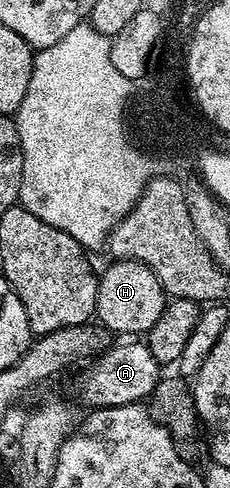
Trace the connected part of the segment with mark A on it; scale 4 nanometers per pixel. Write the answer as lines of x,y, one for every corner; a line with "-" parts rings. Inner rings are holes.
129,339
126,345
114,344
104,353
96,358
90,364
89,370
81,377
81,397
89,404
89,407
104,407
107,405
135,405
144,402
146,398
152,394
153,388
157,386
158,381
163,376
162,366
158,365
157,360
151,351
148,344
141,339

